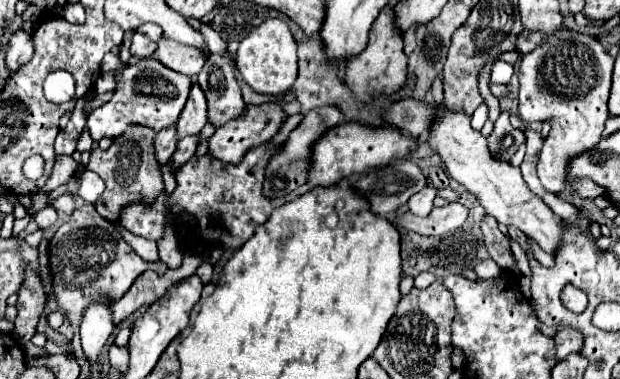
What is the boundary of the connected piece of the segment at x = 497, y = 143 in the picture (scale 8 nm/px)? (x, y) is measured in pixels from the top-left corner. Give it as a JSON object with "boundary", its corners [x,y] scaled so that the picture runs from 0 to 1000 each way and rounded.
{"boundary":[[[810,296],[797,327],[794,354],[787,359],[787,396],[790,396],[794,417],[803,417],[806,427],[823,427],[823,417],[829,412],[829,401],[835,396],[835,385],[845,369],[848,369],[845,348],[826,338],[819,301]]]}

